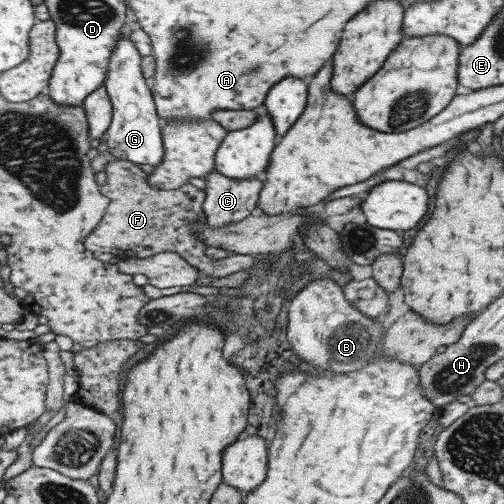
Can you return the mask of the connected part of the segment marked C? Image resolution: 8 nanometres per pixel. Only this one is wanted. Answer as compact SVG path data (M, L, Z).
M211 170L205 178L202 211L209 228L221 228L239 222L256 212L256 200L261 190L261 178L229 180Z

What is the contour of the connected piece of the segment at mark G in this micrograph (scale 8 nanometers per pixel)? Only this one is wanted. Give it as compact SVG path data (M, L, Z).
M121 34L117 36L115 48L109 54L104 88L112 107L111 120L103 136L111 156L117 160L128 160L136 165L157 166L163 160L161 144L163 120L156 114L148 80L142 76L140 55L129 38L123 38Z

